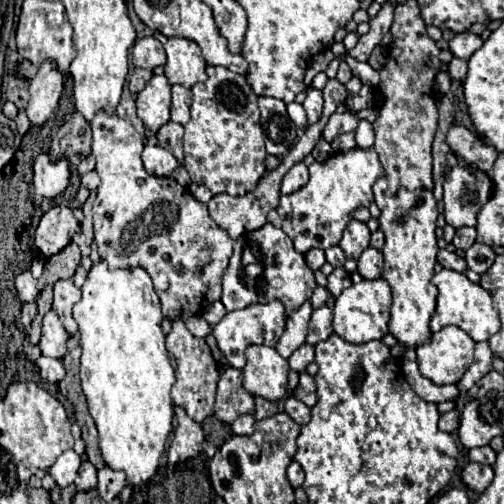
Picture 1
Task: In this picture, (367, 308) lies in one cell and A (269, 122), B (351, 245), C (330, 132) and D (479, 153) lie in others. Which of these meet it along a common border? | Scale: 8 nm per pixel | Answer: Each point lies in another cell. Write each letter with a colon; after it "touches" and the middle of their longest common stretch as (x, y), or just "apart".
A: apart
B: apart
C: apart
D: apart

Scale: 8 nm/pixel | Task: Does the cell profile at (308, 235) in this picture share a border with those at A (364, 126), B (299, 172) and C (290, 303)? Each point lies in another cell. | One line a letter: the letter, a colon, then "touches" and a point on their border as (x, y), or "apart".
A: touches (365, 148)
B: touches (302, 186)
C: touches (292, 242)

